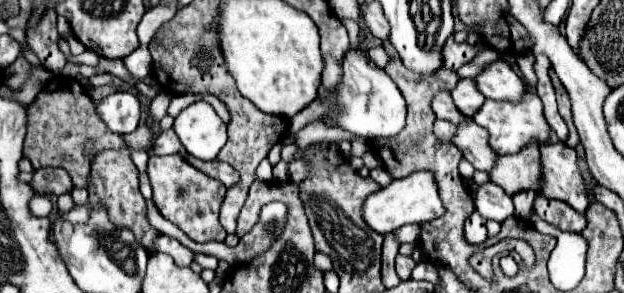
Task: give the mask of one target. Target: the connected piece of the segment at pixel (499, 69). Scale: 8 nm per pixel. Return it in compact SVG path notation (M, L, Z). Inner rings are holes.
M502 58L486 66L486 70L478 74L474 80L476 80L478 90L486 98L492 98L492 100L516 104L526 94L524 80Z

